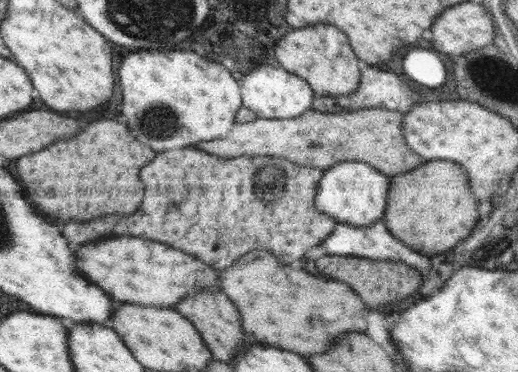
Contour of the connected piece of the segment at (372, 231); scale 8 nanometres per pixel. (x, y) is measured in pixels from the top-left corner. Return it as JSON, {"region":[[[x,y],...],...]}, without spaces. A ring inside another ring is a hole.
{"region":[[[383,221],[373,223],[369,227],[355,227],[345,225],[345,223],[336,223],[334,231],[319,246],[326,250],[327,255],[337,255],[338,257],[355,256],[372,258],[373,260],[400,260],[403,264],[421,271],[422,274],[426,274],[429,268],[432,268],[432,262],[427,256],[405,246],[403,242],[395,240],[391,235]]]}

